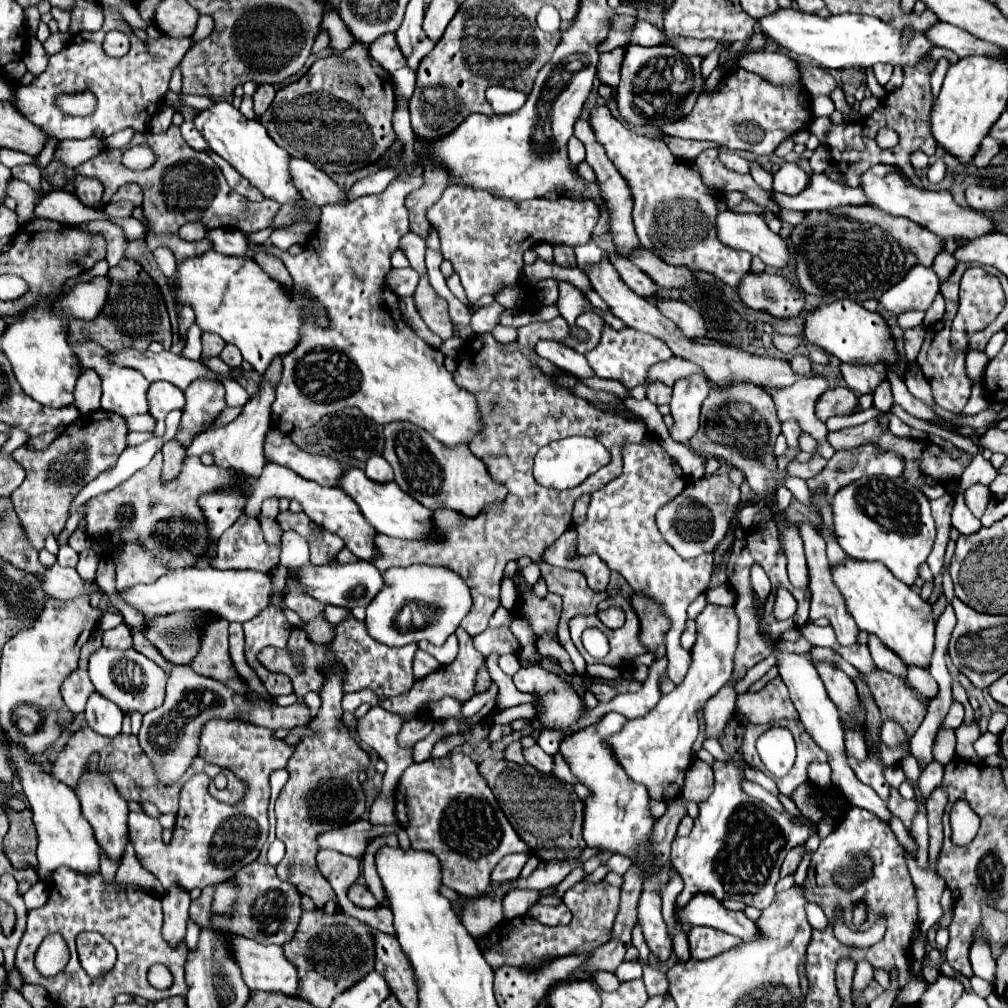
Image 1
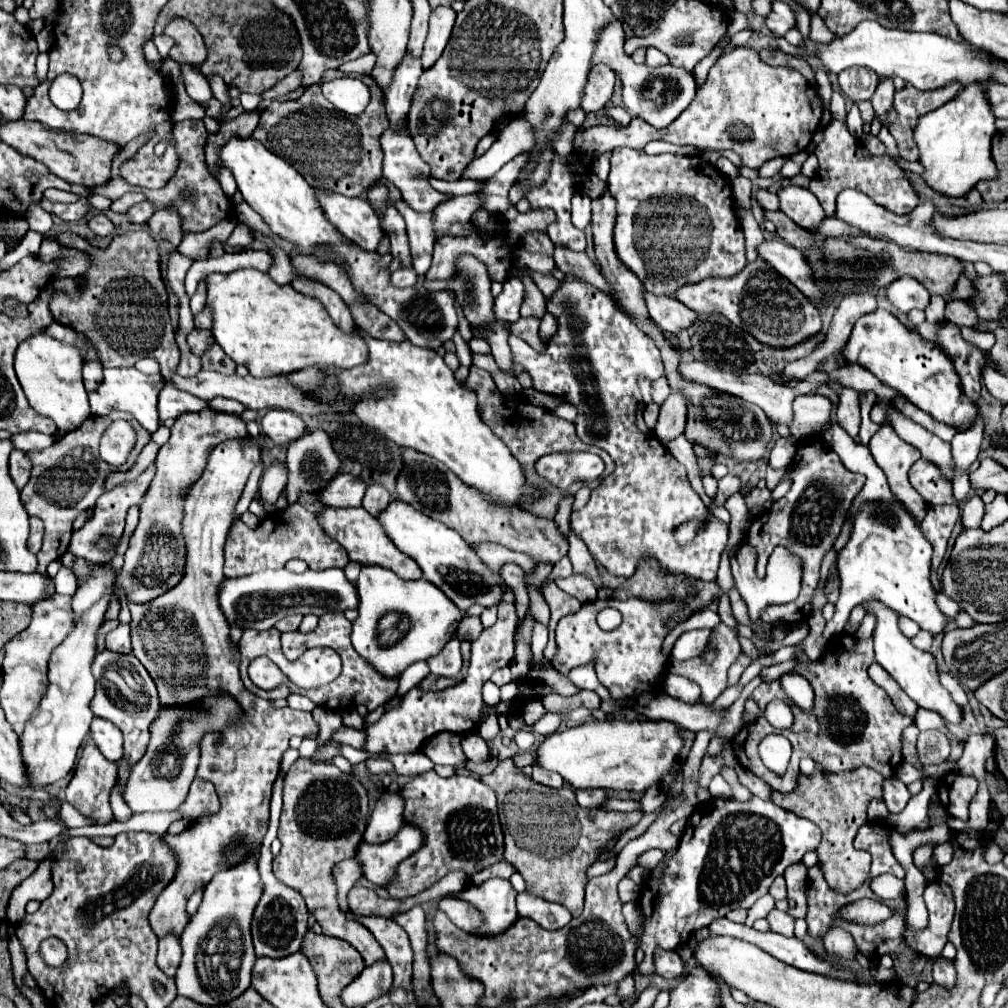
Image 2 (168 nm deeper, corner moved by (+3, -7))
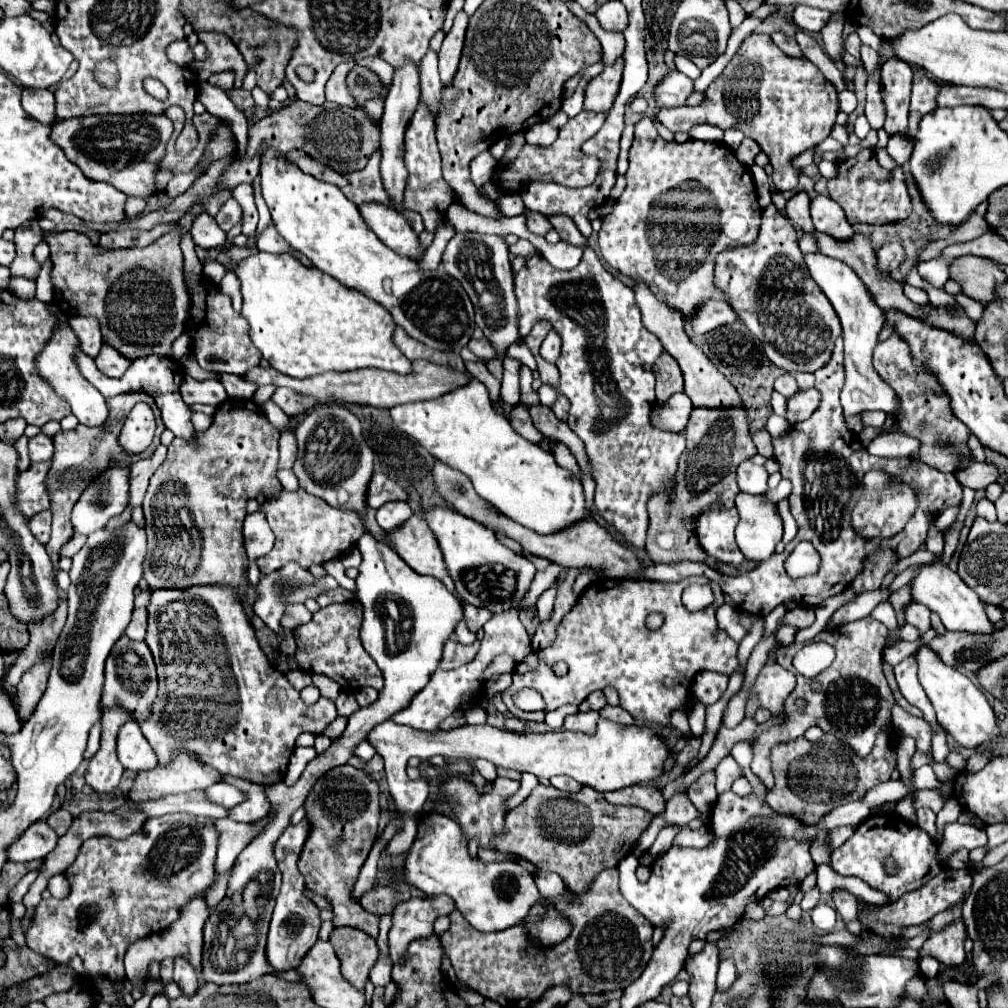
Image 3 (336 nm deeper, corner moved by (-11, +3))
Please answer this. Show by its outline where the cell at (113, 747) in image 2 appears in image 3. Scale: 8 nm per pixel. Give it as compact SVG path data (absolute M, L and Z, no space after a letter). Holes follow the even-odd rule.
M130 721L128 725L122 725L118 735L118 759L124 765L124 769L132 773L150 771L158 765L156 753L142 735L136 721Z

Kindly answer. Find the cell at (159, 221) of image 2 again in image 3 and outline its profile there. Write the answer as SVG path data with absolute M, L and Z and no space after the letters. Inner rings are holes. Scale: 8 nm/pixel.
M202 213L202 217L198 217L196 225L192 225L190 235L194 243L202 249L216 249L226 241L226 233L216 225L216 221L208 213Z

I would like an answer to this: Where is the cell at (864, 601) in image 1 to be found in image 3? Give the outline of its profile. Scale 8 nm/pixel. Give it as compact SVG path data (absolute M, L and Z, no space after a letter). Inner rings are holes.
M926 645L920 647L916 659L918 659L920 683L936 709L940 725L954 737L954 741L966 749L978 749L982 745L998 741L1000 737L998 721L984 693L958 669L952 669L944 665L940 659L936 659L936 655Z

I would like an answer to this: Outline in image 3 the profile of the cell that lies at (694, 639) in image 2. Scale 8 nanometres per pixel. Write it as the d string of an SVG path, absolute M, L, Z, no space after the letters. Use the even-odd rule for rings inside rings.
M720 605L716 611L716 619L720 629L724 629L734 641L742 641L742 637L746 635L746 627L740 623L740 611L736 605Z

